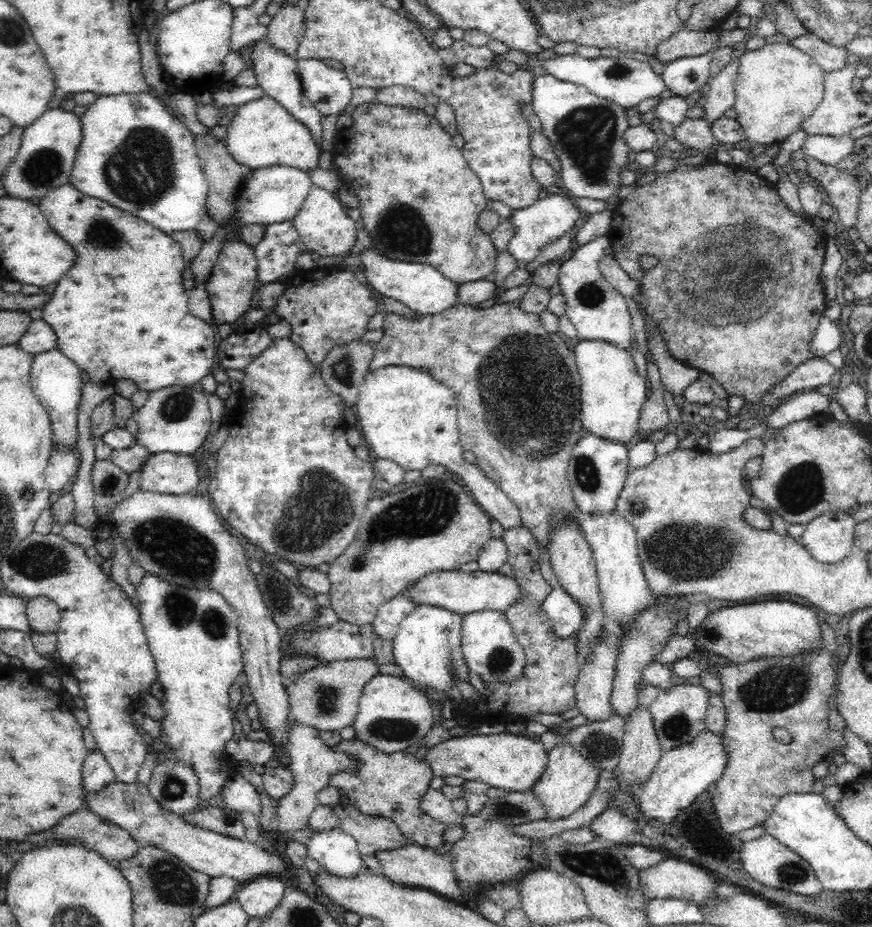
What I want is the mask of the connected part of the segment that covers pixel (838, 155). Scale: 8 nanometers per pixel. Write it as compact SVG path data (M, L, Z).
M850 134L838 137L808 135L801 148L806 157L834 166L844 157L851 156L854 146L855 140Z

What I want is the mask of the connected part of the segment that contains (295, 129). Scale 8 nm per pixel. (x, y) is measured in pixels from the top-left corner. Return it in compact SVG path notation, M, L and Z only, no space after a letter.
M268 95L238 105L227 130L228 153L238 164L252 169L282 165L304 172L318 167L321 150L312 133Z

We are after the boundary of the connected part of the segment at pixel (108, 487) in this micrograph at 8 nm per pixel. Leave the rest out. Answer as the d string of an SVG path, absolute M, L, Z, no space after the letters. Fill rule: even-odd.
M110 458L96 460L92 464L92 482L95 493L114 496L124 492L127 488L129 475L116 466Z

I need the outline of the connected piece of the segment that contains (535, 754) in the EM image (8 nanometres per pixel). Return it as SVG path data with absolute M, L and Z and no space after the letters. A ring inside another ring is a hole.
M499 733L491 735L474 734L452 737L430 747L425 762L433 776L460 776L464 780L485 782L492 788L510 792L526 792L537 783L548 764L545 746L528 735Z

